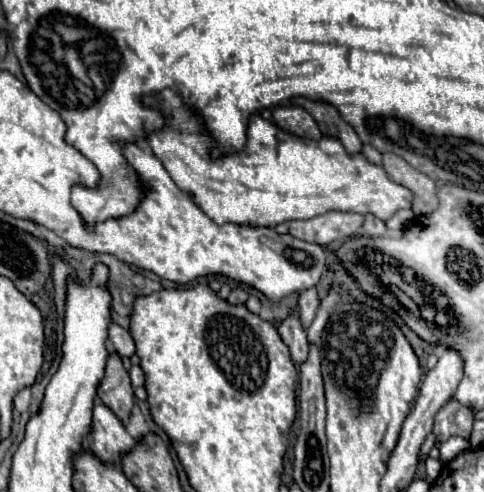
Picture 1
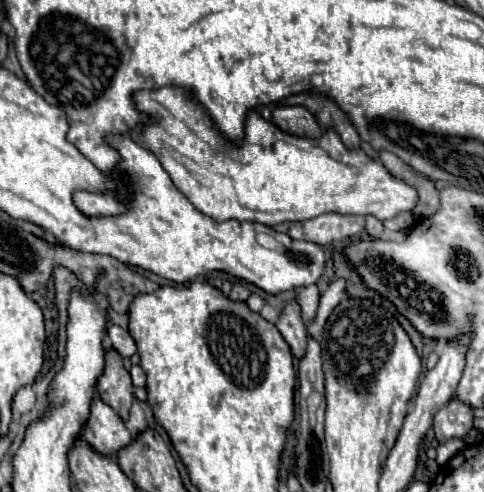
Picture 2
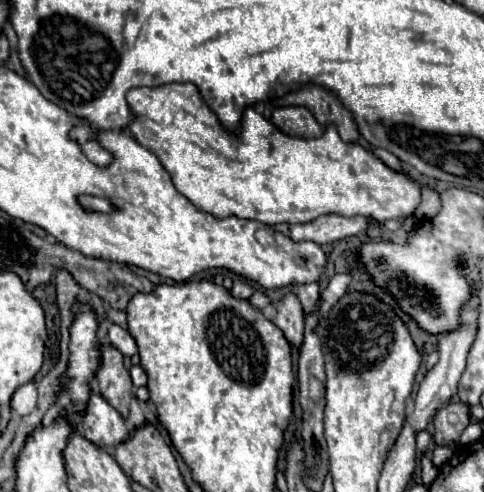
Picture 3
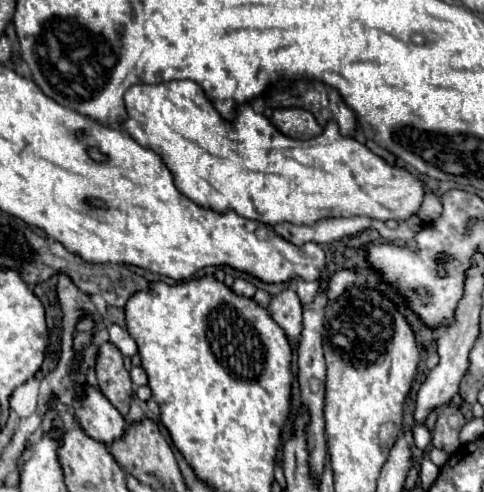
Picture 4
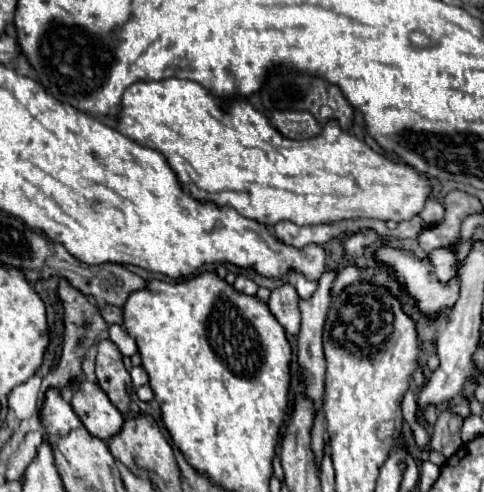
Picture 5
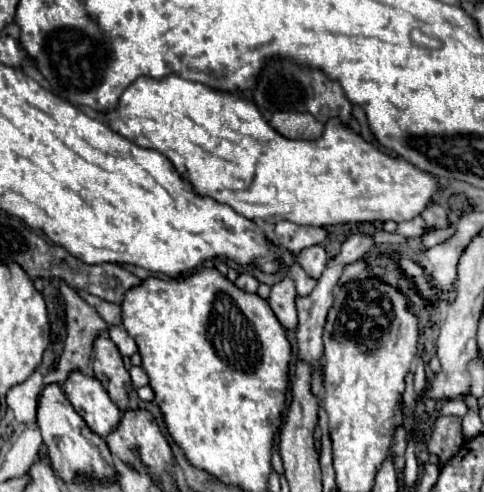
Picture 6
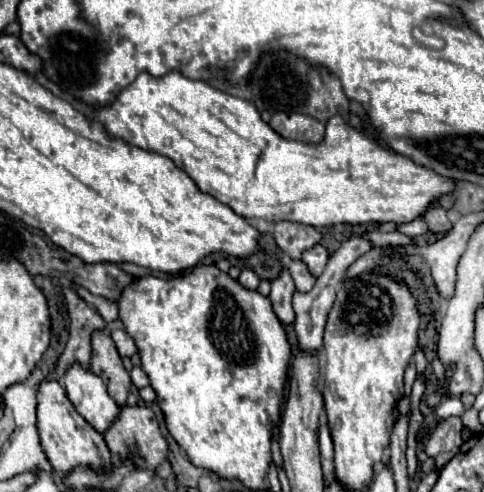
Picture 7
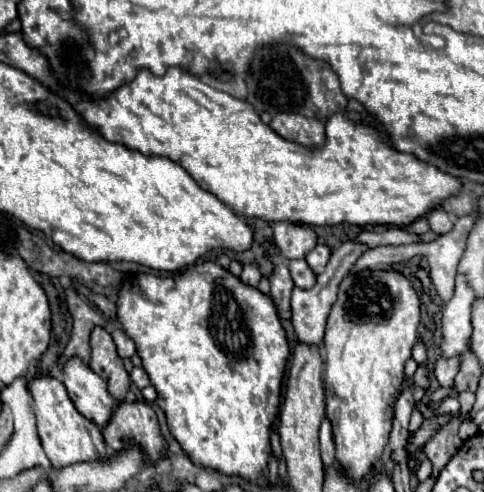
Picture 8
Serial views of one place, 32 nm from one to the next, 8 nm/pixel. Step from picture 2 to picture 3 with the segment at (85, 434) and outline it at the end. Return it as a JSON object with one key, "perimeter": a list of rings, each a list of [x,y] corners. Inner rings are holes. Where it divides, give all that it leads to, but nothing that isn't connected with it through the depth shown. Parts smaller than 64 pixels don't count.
{"perimeter":[[[92,392],[90,400],[86,402],[86,408],[76,416],[78,430],[82,432],[82,436],[102,446],[104,450],[110,450],[112,444],[120,444],[120,440],[128,436],[124,418],[100,394]]]}

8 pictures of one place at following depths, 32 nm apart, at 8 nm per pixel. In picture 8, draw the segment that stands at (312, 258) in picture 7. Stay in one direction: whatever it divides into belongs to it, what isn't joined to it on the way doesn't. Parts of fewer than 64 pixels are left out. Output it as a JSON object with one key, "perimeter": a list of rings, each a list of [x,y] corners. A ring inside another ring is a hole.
{"perimeter":[[[316,244],[314,250],[306,256],[306,262],[310,264],[310,268],[312,268],[316,274],[320,274],[320,272],[324,272],[324,268],[326,268],[326,264],[328,264],[330,254],[332,254],[332,248],[330,248],[330,246],[326,246],[326,244]]]}

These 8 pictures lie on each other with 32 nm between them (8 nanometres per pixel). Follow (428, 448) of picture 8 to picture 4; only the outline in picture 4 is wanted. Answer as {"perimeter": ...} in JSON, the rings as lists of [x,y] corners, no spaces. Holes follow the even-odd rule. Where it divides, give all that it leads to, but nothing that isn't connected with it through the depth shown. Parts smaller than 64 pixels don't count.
{"perimeter":[[[448,406],[438,414],[436,426],[432,430],[432,446],[438,450],[444,450],[448,454],[454,454],[460,446],[460,428],[464,426],[466,418],[458,410],[458,406]]]}

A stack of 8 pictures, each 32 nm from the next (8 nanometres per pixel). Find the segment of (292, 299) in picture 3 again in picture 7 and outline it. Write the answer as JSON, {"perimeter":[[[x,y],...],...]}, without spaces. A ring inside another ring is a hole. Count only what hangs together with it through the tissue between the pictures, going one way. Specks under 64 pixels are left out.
{"perimeter":[[[282,268],[278,278],[272,280],[272,292],[270,292],[270,302],[276,312],[276,316],[282,320],[282,324],[292,324],[294,322],[294,312],[292,312],[292,292],[294,292],[294,280],[288,274],[288,268]]]}

